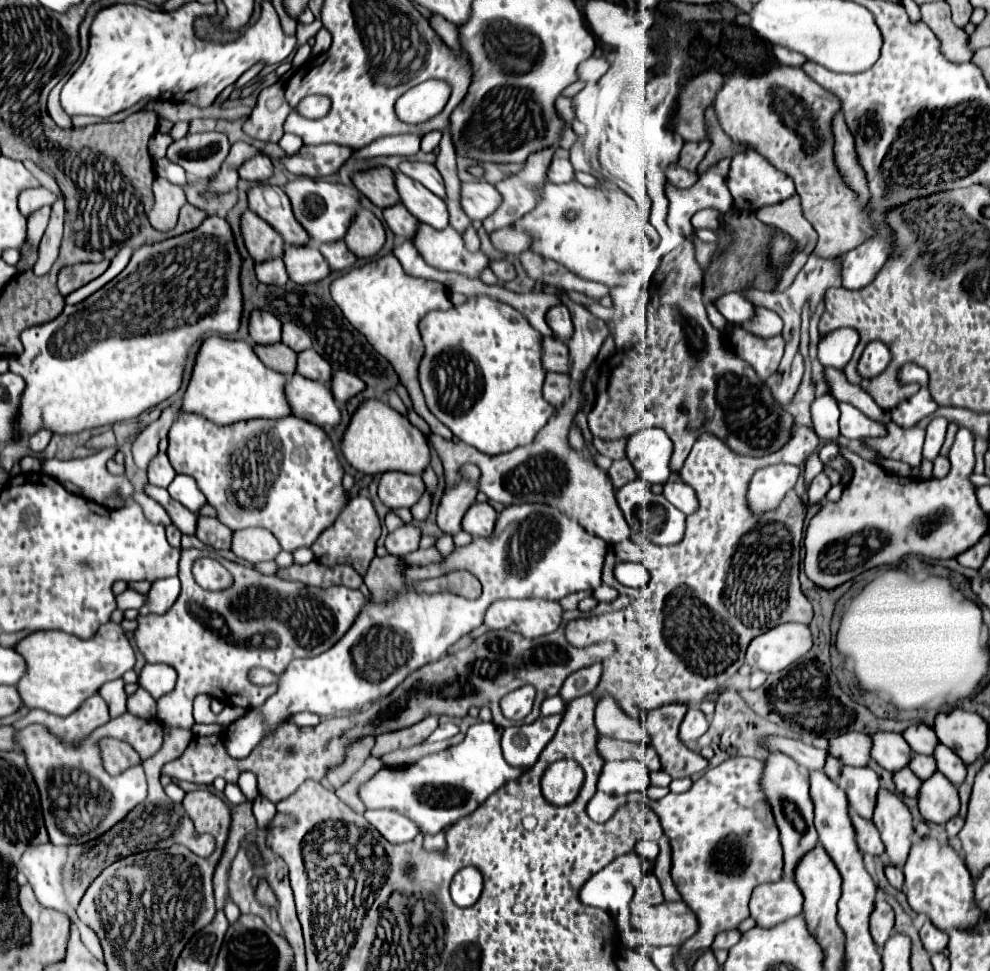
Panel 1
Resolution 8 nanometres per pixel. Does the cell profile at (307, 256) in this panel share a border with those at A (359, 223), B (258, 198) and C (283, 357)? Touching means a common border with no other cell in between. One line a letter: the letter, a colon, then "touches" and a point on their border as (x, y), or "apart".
A: apart
B: touches (297, 244)
C: apart

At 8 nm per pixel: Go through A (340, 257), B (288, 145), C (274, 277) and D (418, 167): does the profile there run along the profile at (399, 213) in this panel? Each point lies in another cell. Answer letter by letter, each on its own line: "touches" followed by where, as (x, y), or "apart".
A: apart
B: apart
C: apart
D: apart

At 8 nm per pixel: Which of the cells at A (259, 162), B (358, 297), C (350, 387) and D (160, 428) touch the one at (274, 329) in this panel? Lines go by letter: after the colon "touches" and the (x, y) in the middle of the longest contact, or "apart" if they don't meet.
A: apart
B: apart
C: apart
D: apart

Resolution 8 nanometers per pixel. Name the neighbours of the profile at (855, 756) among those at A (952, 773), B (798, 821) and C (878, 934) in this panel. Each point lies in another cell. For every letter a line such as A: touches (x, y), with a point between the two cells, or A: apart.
A: apart
B: apart
C: apart

